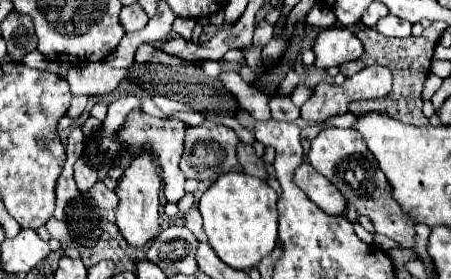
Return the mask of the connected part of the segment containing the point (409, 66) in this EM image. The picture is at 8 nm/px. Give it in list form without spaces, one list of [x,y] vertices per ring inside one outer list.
[[[365,34],[365,38],[367,38],[365,44],[369,44],[369,38],[373,38],[371,44],[375,44],[373,48],[371,46],[367,48],[365,60],[359,58],[355,62],[347,62],[347,64],[343,64],[339,68],[339,72],[343,76],[349,76],[349,74],[359,72],[363,66],[379,64],[379,60],[381,60],[381,64],[389,66],[391,72],[393,72],[393,90],[391,90],[389,96],[385,96],[385,100],[381,100],[379,108],[383,108],[383,112],[387,112],[389,116],[397,118],[399,122],[405,122],[405,124],[411,124],[411,126],[425,126],[425,124],[429,124],[429,120],[421,112],[421,106],[423,106],[423,102],[421,102],[421,90],[423,90],[423,84],[425,84],[425,78],[427,78],[429,66],[431,66],[431,54],[425,52],[425,36],[421,36],[421,38],[415,38],[415,36],[401,38],[401,50],[395,50],[393,44],[389,42],[389,38],[385,38],[385,50],[379,50],[383,46],[379,46],[381,40],[377,40],[377,38],[381,38],[381,36],[375,36],[375,34],[367,36]]]

